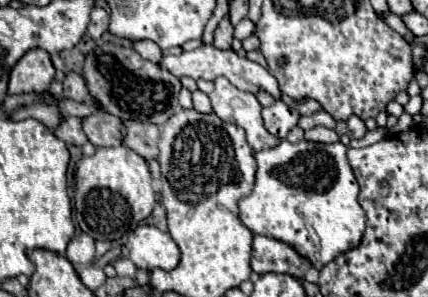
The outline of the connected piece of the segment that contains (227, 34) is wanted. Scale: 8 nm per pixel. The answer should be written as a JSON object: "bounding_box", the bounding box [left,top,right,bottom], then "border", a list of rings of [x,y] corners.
{"bounding_box":[213,16,233,50],"border":[[[225,16],[215,30],[215,42],[213,44],[217,48],[225,50],[225,48],[231,48],[231,42],[233,42],[233,26],[229,22],[229,16]]]}

